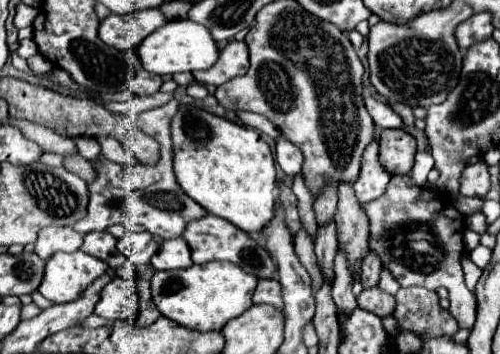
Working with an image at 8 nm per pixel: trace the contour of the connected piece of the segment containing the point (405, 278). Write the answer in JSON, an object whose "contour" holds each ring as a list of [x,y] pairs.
{"contour":[[[393,175],[381,197],[363,203],[369,222],[369,249],[381,259],[401,287],[445,287],[451,299],[451,315],[459,327],[469,327],[469,291],[465,289],[461,255],[465,217],[457,211],[449,195],[421,199],[423,189],[407,185],[409,175]]]}

